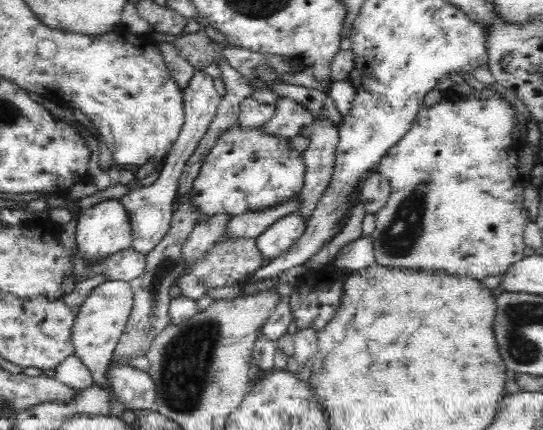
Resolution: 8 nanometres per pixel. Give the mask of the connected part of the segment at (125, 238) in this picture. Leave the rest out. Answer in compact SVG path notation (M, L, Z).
M108 198L90 208L83 209L75 230L77 252L87 260L94 260L94 258L104 258L108 254L130 248L132 242L130 221L120 198Z

